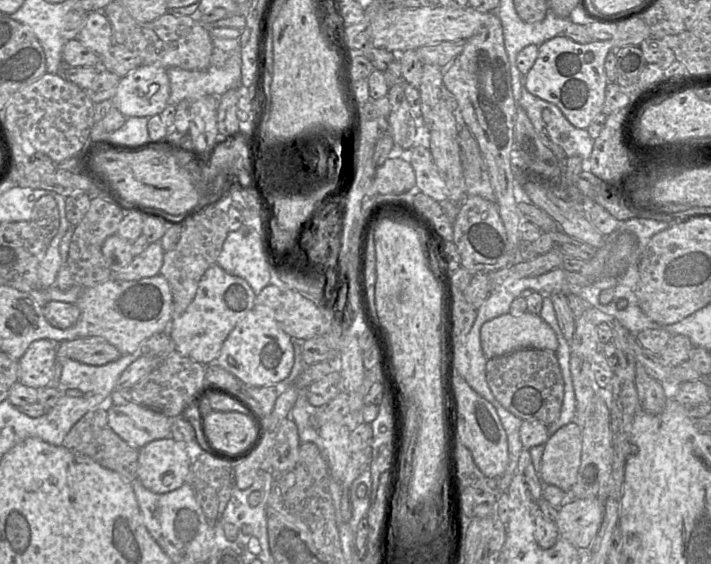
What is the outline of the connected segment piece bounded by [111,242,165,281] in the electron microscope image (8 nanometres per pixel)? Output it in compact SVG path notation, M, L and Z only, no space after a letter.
M160 242L151 243L125 268L117 273L111 272L111 278L117 281L132 281L158 275L163 264L164 253Z

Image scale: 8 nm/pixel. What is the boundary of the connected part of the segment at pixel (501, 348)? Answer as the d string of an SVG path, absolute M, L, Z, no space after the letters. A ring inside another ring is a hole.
M528 312L519 316L507 313L485 322L480 330L480 340L487 360L519 349L532 348L555 352L558 348L558 340L552 328L539 315Z

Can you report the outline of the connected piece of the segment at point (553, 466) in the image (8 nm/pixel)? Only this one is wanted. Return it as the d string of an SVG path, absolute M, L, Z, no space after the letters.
M571 422L544 445L539 477L544 485L553 485L569 493L576 482L581 463L582 429Z

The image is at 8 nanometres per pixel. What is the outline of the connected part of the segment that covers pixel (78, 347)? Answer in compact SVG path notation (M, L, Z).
M98 336L66 340L57 346L57 358L67 357L88 365L101 366L120 356L115 346Z

